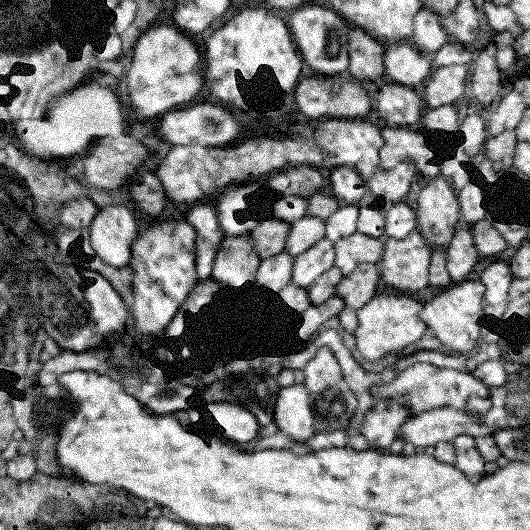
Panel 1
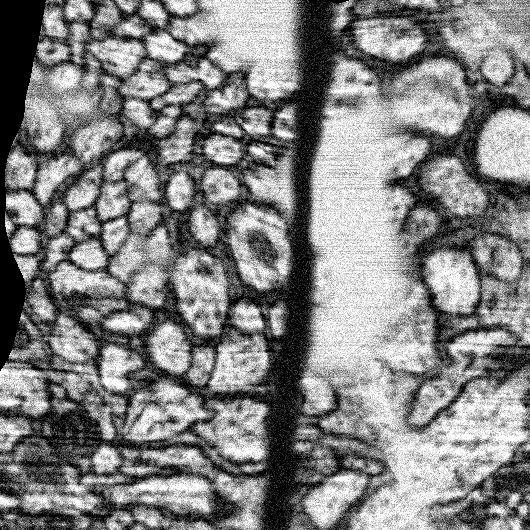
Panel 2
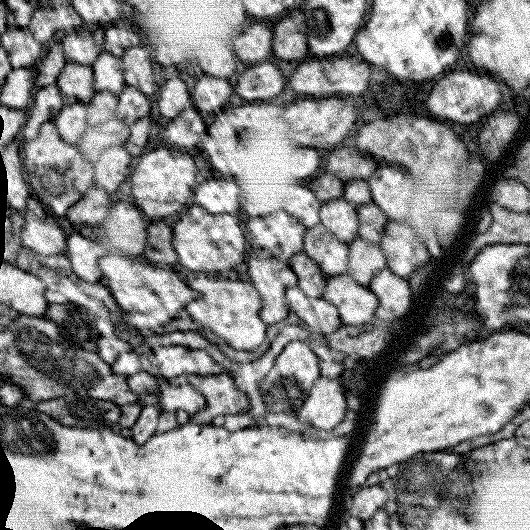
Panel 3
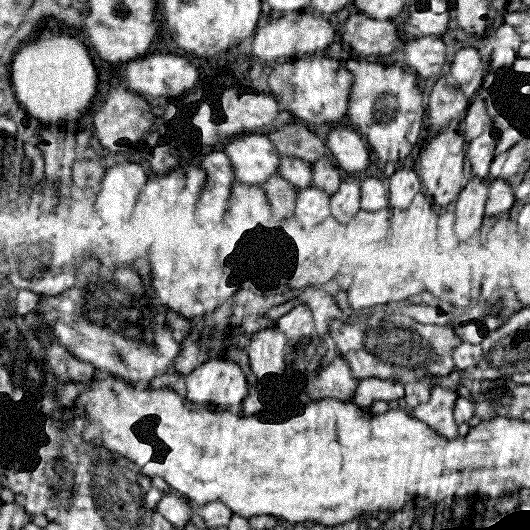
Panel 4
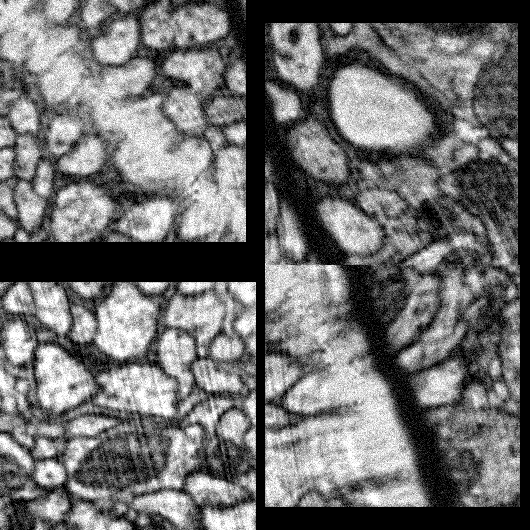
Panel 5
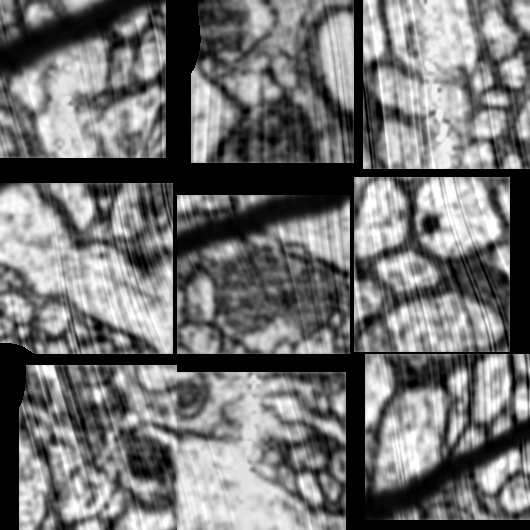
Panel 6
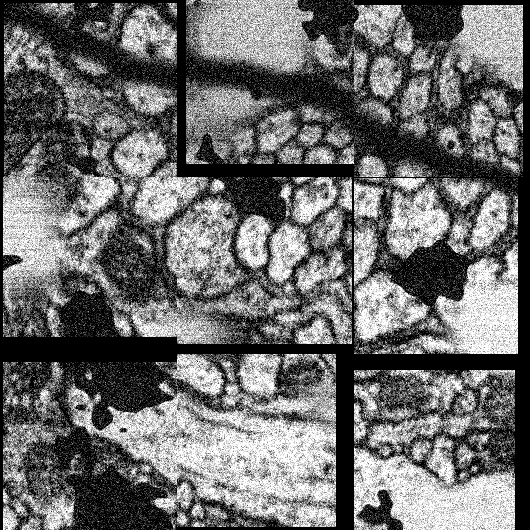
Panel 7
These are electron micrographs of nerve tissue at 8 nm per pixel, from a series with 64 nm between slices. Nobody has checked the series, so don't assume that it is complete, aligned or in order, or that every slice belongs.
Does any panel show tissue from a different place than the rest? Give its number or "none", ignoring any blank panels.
none

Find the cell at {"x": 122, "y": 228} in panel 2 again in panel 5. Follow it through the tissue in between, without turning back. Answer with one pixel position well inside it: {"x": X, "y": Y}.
{"x": 2, "y": 159}

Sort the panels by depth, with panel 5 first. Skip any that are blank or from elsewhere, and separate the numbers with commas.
5, 4, 7, 1, 3, 6, 2

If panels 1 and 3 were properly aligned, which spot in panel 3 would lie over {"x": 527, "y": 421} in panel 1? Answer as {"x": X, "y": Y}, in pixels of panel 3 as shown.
{"x": 88, "y": 394}

